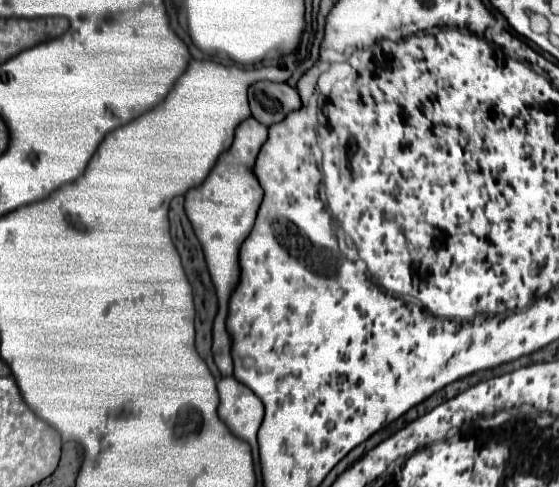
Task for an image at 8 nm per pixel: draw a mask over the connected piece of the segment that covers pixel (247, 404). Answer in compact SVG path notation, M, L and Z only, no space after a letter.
M233 376L221 378L217 392L221 398L219 418L237 438L249 446L257 446L257 430L263 422L263 404L259 398Z

